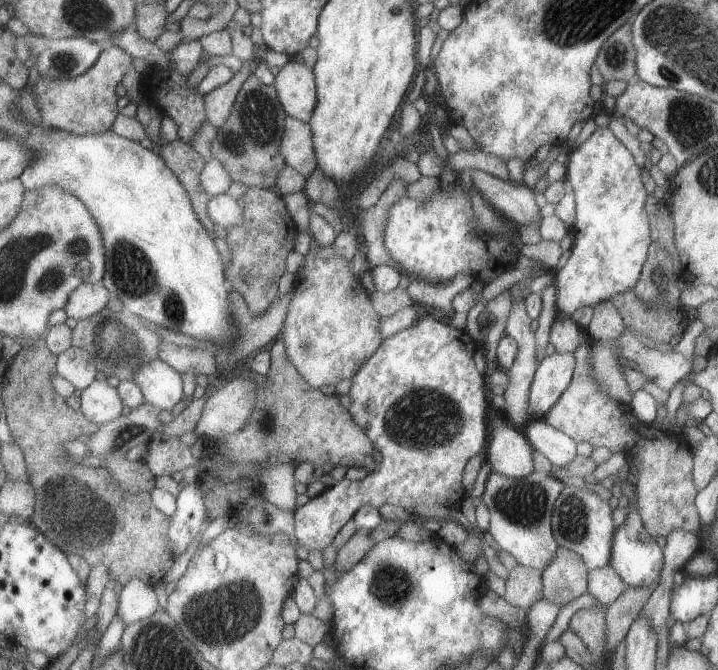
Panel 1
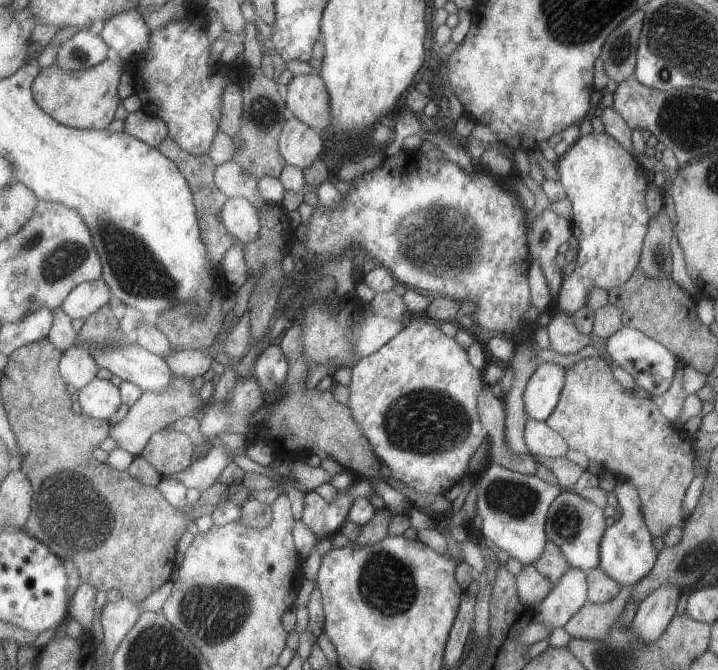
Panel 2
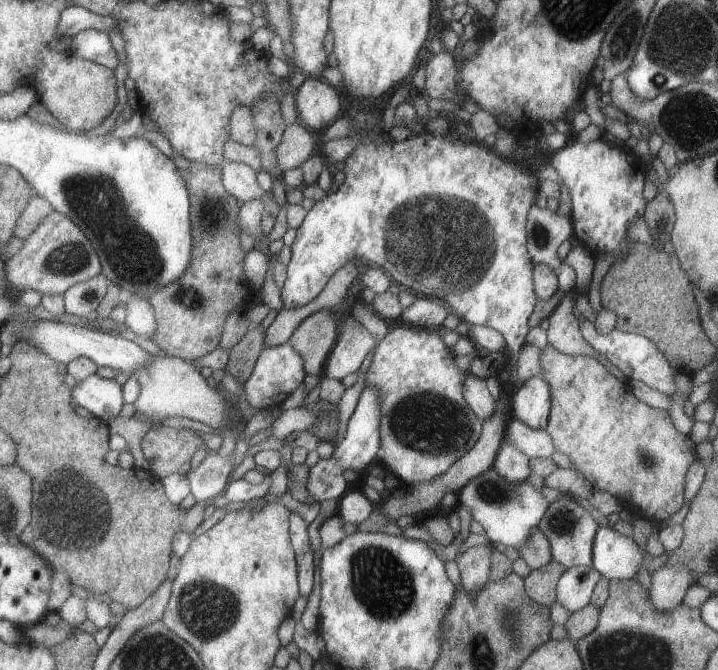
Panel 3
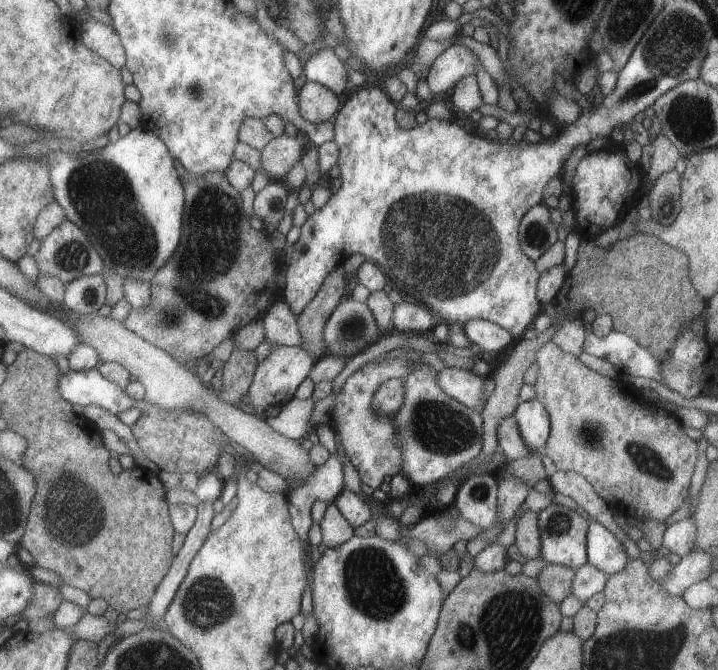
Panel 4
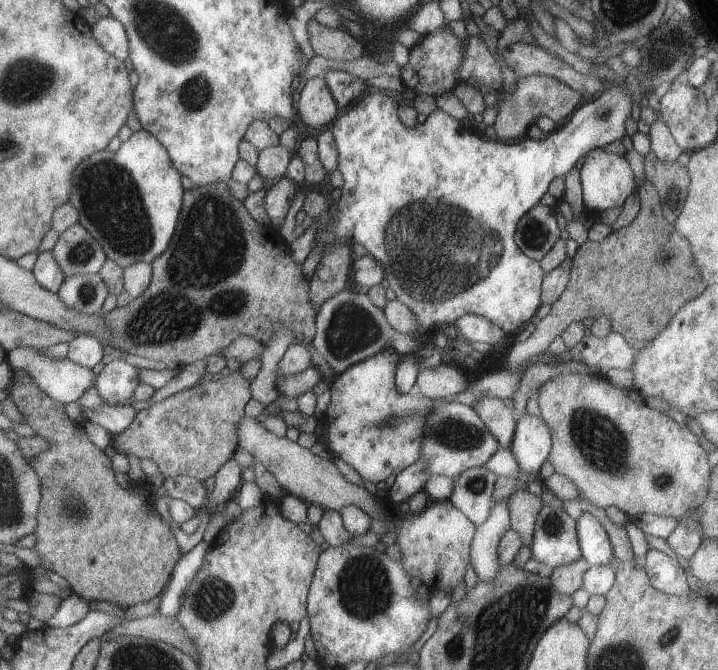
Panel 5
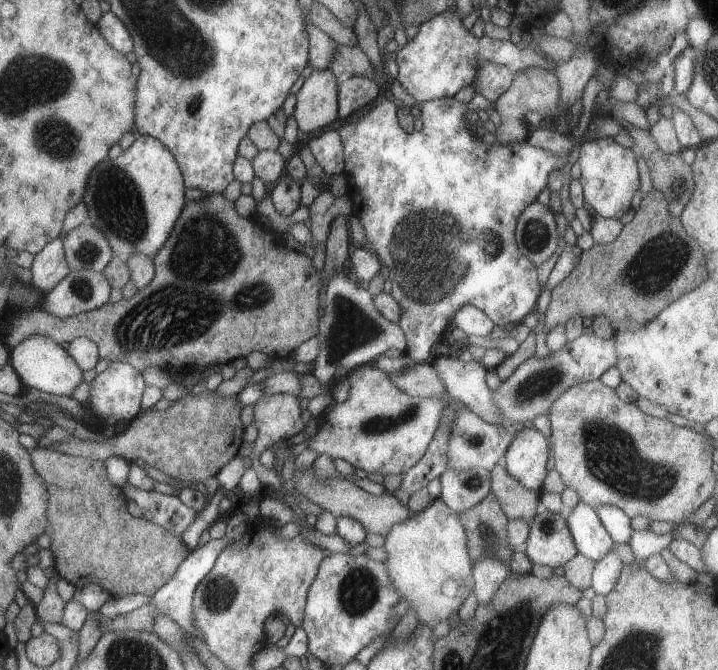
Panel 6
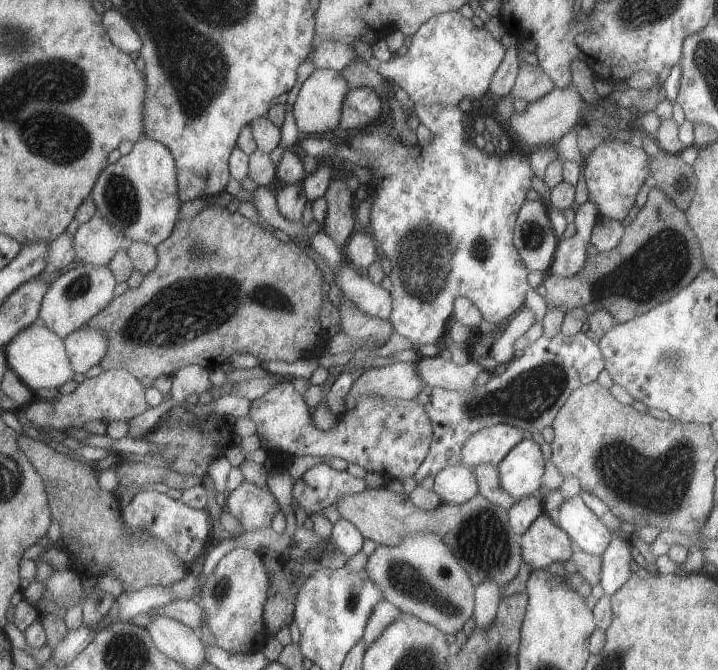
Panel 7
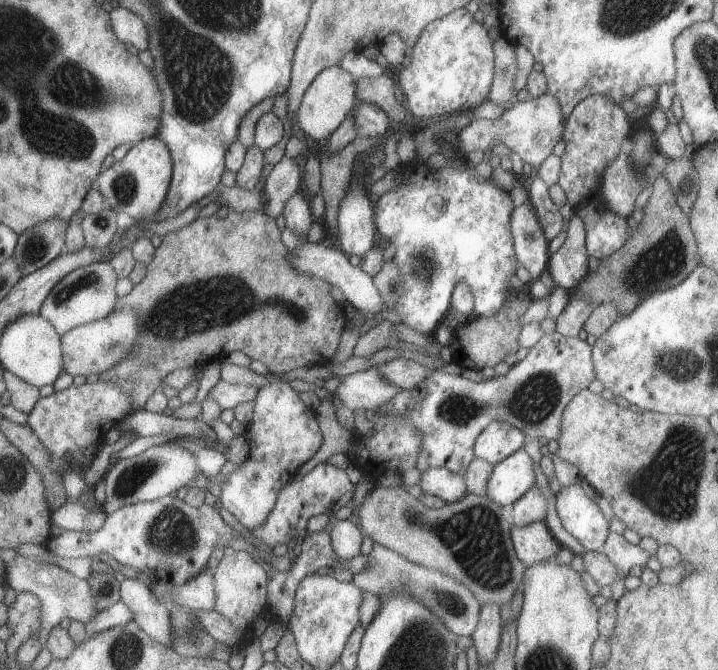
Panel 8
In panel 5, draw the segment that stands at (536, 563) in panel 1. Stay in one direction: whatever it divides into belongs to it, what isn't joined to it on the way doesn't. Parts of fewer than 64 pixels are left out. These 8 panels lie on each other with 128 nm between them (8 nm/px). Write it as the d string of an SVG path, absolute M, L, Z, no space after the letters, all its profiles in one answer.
M485 466L469 468L452 477L454 492L449 501L476 526L484 524L493 507L492 492L498 477Z

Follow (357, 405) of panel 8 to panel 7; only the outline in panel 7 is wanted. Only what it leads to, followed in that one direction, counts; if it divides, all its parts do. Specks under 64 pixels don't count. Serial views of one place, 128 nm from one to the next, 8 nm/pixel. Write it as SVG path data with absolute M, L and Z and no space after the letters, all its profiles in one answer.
M415 362L394 364L367 369L350 386L349 393L358 396L382 396L389 399L412 401L424 388L422 378L416 372Z

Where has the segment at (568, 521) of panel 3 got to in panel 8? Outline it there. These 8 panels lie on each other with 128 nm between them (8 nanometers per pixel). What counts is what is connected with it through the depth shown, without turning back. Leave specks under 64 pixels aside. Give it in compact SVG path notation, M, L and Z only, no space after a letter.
M535 522L523 527L513 525L511 535L517 557L526 567L534 562L550 560L563 547L545 522Z

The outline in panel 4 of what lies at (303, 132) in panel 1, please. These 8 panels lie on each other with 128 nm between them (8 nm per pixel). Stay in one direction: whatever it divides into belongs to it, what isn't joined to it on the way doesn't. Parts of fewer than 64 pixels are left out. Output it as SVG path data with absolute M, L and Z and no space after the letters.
M274 137L261 150L262 170L274 180L284 180L296 162L301 162L304 146L298 137Z

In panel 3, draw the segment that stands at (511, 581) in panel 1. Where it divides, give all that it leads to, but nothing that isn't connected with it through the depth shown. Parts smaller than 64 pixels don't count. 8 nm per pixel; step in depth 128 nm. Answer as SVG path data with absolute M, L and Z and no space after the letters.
M550 560L547 566L544 568L538 568L531 570L530 574L524 579L526 594L544 604L544 606L552 606L555 602L558 602L556 598L556 588L558 588L558 582L560 578L564 576L566 567L558 561Z

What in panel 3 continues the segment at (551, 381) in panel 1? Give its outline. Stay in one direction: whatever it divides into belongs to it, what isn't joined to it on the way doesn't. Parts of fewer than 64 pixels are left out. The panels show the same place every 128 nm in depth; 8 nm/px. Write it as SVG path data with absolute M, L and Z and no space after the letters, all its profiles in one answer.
M540 375L526 380L520 390L514 391L512 406L514 417L520 422L532 430L546 430L552 406L548 382Z

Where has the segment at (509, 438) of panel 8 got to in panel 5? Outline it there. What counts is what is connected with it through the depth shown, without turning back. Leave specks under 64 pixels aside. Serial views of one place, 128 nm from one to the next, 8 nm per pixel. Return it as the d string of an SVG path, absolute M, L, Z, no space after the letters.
M440 402L436 408L432 408L424 424L422 442L424 446L420 450L420 457L426 460L430 477L456 477L469 468L484 467L501 448L476 410L464 402Z

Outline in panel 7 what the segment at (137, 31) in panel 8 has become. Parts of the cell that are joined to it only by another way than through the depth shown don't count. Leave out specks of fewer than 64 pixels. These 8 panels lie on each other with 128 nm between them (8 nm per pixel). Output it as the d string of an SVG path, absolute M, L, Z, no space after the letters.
M113 8L107 10L102 15L102 20L106 32L112 43L114 43L120 50L125 53L131 53L142 48L142 42L134 30L134 26L128 22L128 18L120 12L120 10Z

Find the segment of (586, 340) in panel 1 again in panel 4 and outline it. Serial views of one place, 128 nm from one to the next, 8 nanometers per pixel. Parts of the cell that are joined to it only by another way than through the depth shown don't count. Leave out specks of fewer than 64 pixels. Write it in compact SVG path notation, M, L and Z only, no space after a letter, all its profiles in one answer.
M552 341L548 342L548 344L544 344L544 346L536 352L536 362L540 368L535 383L536 398L542 402L544 410L548 411L551 424L545 454L554 462L558 471L572 471L581 474L592 484L594 490L600 495L600 498L606 500L614 510L618 510L621 514L635 517L640 521L648 519L664 522L673 512L676 512L676 510L683 506L684 500L689 496L692 475L694 474L694 469L698 462L698 444L686 434L684 426L677 419L674 412L664 410L656 404L645 400L644 397L641 396L640 390L632 383L624 383L619 377L611 379L602 374L598 374L598 372L586 366L584 362L581 362L577 356L564 352L562 348Z

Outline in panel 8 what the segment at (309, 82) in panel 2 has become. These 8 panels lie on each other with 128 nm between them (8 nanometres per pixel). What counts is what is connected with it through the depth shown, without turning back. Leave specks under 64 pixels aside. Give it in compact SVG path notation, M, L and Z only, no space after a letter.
M331 66L316 75L304 93L298 109L298 124L306 136L310 136L314 140L326 140L346 120L358 103L356 82L358 82L356 76L339 66Z

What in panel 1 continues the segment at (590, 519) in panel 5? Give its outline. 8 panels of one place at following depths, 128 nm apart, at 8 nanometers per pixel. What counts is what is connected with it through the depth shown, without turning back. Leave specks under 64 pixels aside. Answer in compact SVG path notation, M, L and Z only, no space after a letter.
M629 502L626 521L616 528L612 538L612 556L610 566L620 575L627 586L642 588L642 586L657 586L662 578L664 568L664 554L656 539L646 530L636 502Z

